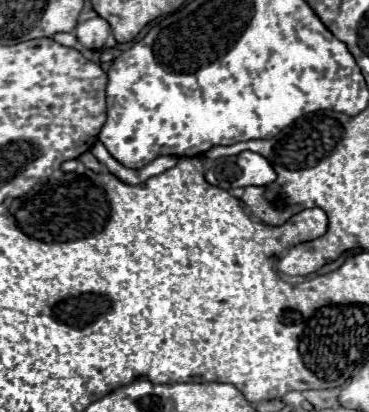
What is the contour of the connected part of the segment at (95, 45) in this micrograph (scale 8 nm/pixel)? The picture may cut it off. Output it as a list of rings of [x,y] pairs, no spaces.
[[[94,17],[76,27],[76,37],[78,37],[80,45],[86,49],[92,49],[92,51],[104,49],[108,35],[110,35],[110,25],[102,17]]]

